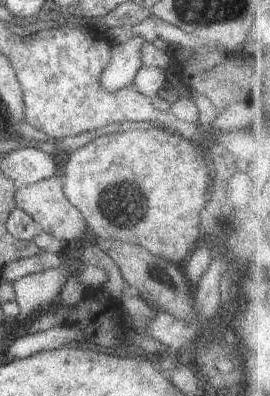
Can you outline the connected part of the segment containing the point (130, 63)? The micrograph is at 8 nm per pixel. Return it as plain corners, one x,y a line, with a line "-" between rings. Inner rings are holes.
133,36
113,46
110,62
98,77
103,89
114,92
134,81
143,65
142,36

